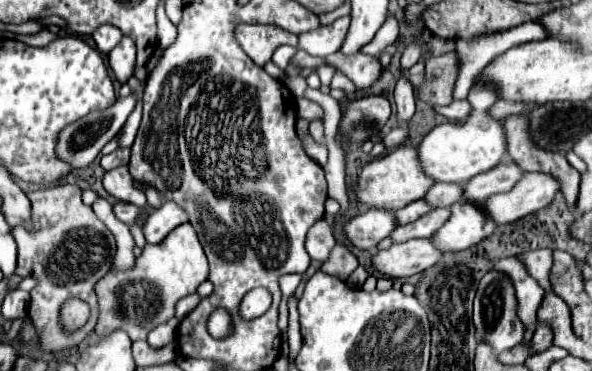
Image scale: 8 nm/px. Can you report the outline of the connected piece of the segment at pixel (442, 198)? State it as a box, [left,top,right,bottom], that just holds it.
[424,183,462,207]

